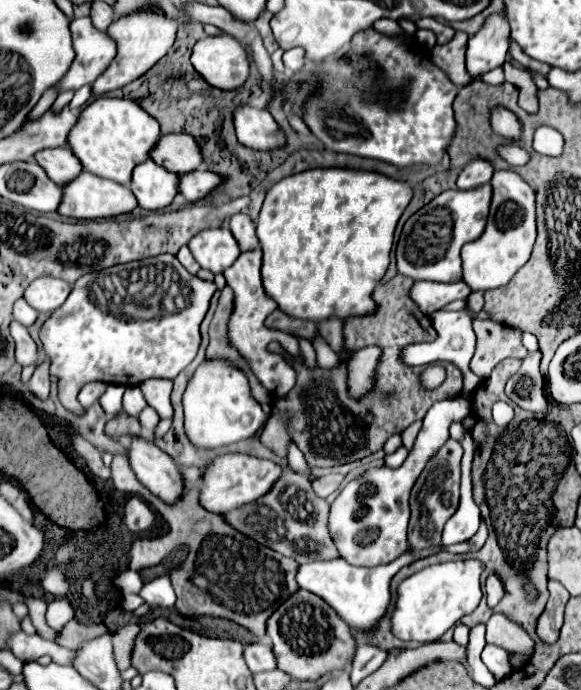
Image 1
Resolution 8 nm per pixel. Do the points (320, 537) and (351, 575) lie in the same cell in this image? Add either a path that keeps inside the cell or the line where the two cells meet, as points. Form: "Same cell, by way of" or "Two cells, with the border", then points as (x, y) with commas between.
Two cells, with the border (300, 565), (313, 563), (314, 561), (327, 561), (341, 558)

